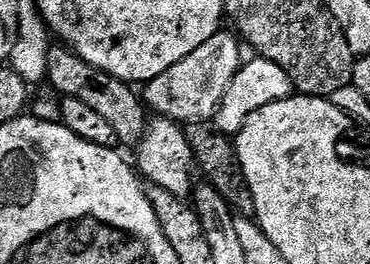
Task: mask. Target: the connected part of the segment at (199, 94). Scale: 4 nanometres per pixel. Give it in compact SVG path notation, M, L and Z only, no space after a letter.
M226 32L212 35L212 39L196 47L192 55L184 55L176 67L168 67L164 75L156 75L156 79L145 82L143 89L146 90L141 90L140 96L151 114L179 123L213 122L224 99L224 91L228 91L228 83L236 79L238 70L242 68L239 38L233 32Z

